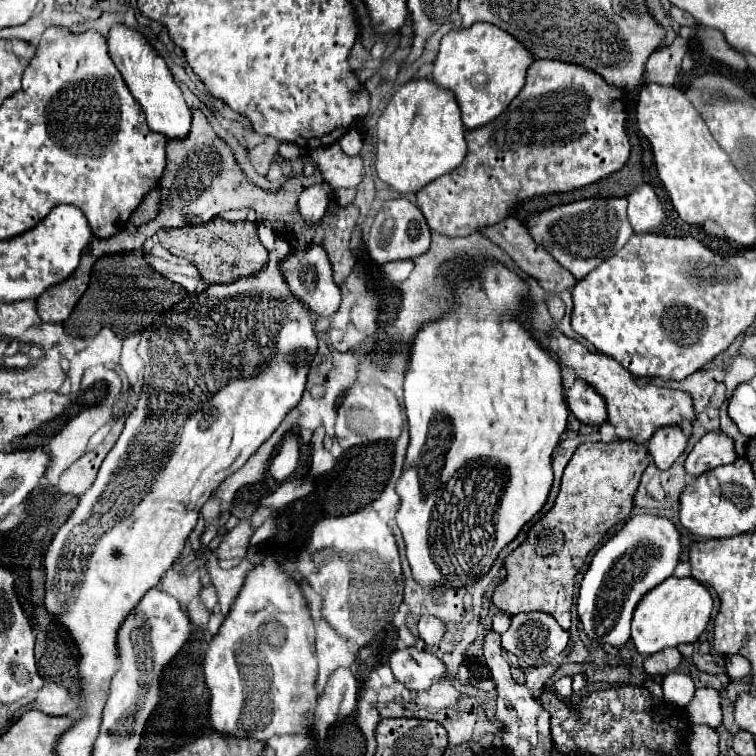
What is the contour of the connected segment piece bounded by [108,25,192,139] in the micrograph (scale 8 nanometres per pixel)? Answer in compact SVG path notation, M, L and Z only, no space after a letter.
M114 25L108 35L108 51L118 67L120 75L124 77L130 93L142 105L148 127L156 133L162 133L168 139L184 139L190 133L192 111L184 101L180 87L176 85L170 69L166 67L164 59L150 47L142 33L128 29L124 25Z

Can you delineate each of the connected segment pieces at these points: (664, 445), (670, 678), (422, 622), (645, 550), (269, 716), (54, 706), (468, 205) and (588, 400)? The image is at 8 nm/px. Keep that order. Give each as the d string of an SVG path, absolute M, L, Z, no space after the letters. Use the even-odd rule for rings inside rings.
M678 425L660 427L648 441L648 453L658 469L668 469L686 449L686 435Z
M670 673L662 679L662 691L664 691L664 699L670 703L676 703L680 707L686 707L692 697L694 697L694 681L688 675L682 673Z
M422 615L418 619L418 635L426 645L438 645L446 633L446 623L434 615Z
M634 515L596 551L580 583L576 607L588 637L600 645L610 643L612 647L622 647L630 639L630 621L636 603L644 593L674 573L680 553L680 533L672 521L654 515Z
M266 557L246 577L238 599L226 615L218 635L214 635L206 649L204 675L210 689L210 727L218 735L268 741L274 735L292 735L312 727L318 701L314 623L304 603L300 585L288 579L272 557Z
M46 685L38 691L36 703L40 707L40 711L48 713L48 715L72 715L78 709L78 701L74 697L70 697L68 689L62 685Z
M536 59L528 67L522 91L502 111L502 115L484 127L466 131L468 155L462 165L416 193L416 205L424 213L430 229L448 237L464 237L476 233L482 225L494 225L506 219L520 201L536 195L568 193L622 169L630 155L622 95L626 95L622 89L604 83L604 79L590 69L562 61Z
M576 379L576 383L570 387L566 395L566 405L570 413L584 425L600 427L606 421L604 399L582 379Z

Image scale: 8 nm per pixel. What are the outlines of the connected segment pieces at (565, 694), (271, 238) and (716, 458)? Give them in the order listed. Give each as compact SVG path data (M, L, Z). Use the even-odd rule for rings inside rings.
M563 677L555 682L554 691L563 700L570 701L572 696L572 679L569 677Z
M260 225L260 241L262 241L262 245L270 251L270 249L274 249L274 241L276 241L276 235L274 235L274 231L270 229L270 227L266 227L266 225Z
M706 433L686 457L686 473L698 477L720 465L734 463L738 459L734 439L724 433Z

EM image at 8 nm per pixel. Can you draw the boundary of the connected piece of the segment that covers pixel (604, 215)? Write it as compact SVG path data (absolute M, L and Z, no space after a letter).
M584 199L568 205L558 205L548 211L536 213L526 223L530 235L538 245L542 245L558 263L570 271L576 279L582 279L602 261L618 253L626 241L634 235L626 217L626 199Z

